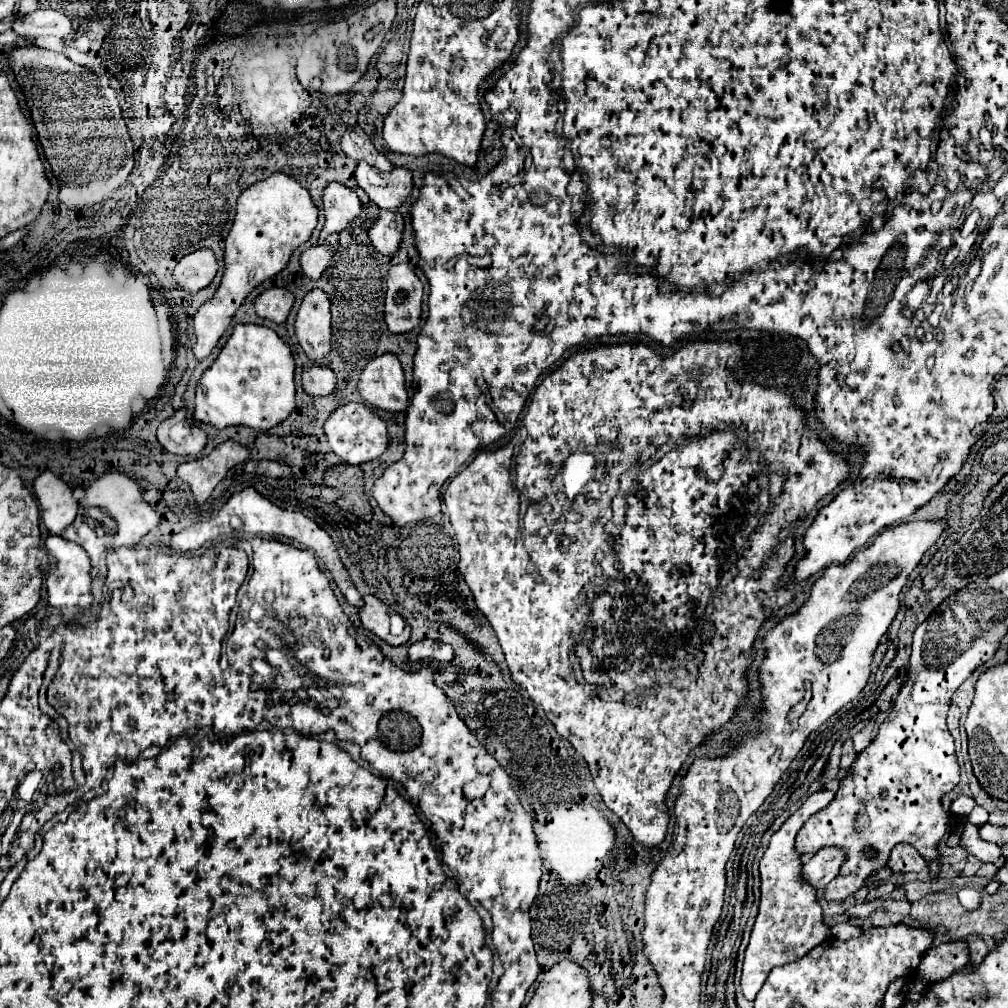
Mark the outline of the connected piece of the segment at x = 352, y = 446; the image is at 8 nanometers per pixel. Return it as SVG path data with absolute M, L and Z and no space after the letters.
M348 403L338 407L328 421L324 423L324 431L332 451L342 457L348 465L362 465L380 457L388 449L388 431L384 419L380 419L368 405L364 403Z

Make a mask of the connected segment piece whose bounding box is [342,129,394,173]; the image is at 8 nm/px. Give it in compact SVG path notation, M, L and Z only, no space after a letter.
M348 129L342 135L342 151L354 161L366 161L368 165L376 167L378 171L392 171L394 165L372 145L368 135L362 129Z

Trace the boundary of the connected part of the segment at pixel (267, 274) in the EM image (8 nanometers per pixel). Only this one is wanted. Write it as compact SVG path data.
M274 173L264 181L254 183L238 197L236 219L226 239L224 253L224 277L216 295L204 303L194 315L196 345L194 355L198 361L206 359L216 347L218 339L230 327L230 321L252 289L262 285L266 279L276 277L290 261L292 253L304 245L318 223L318 207L310 193L286 173Z

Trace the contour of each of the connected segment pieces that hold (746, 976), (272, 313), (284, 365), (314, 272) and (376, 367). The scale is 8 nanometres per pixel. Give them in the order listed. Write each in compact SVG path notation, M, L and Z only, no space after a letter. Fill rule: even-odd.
M828 789L812 793L804 801L804 805L792 817L788 817L788 821L772 835L772 841L760 861L762 901L760 901L760 911L758 911L752 937L746 949L744 969L742 969L742 979L740 979L744 997L748 1001L756 999L768 973L776 965L792 963L804 957L818 943L824 943L824 939L830 937L830 927L824 925L822 921L822 907L818 905L816 887L810 885L810 889L806 889L806 883L802 879L802 855L796 851L794 843L796 843L798 831L810 819L810 815L828 807L832 799L834 799L834 793Z
M272 287L266 289L254 303L256 313L262 319L270 319L278 325L282 325L294 305L294 293L284 289L284 287Z
M236 325L218 359L202 375L196 387L194 419L216 429L244 425L268 431L290 417L296 409L296 361L292 349L268 327Z
M316 245L316 247L310 247L302 253L300 257L300 263L302 263L302 271L306 277L310 279L320 279L324 269L328 267L332 259L332 249L330 247L324 247L324 245Z
M384 353L370 361L360 375L358 391L364 403L392 413L406 413L408 393L402 365L396 355Z

